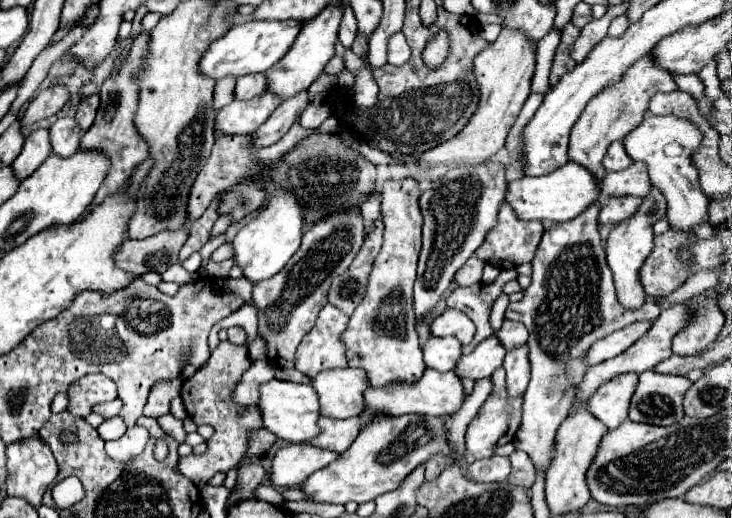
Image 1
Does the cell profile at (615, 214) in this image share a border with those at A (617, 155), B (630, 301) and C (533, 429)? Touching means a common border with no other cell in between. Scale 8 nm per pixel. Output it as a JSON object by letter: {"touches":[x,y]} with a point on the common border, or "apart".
{"A":"apart","B":{"touches":[631,215]},"C":{"touches":[599,213]}}

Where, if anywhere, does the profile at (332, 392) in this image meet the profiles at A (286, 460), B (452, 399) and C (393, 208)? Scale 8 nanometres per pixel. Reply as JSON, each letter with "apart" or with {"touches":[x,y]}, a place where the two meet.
{"A":"apart","B":{"touches":[365,400]},"C":{"touches":[364,371]}}

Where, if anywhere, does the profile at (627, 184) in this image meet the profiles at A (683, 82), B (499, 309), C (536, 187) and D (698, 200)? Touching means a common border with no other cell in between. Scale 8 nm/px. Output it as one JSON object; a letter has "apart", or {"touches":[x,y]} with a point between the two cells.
{"A":"apart","B":"apart","C":{"touches":[602,189]},"D":{"touches":[648,171]}}

